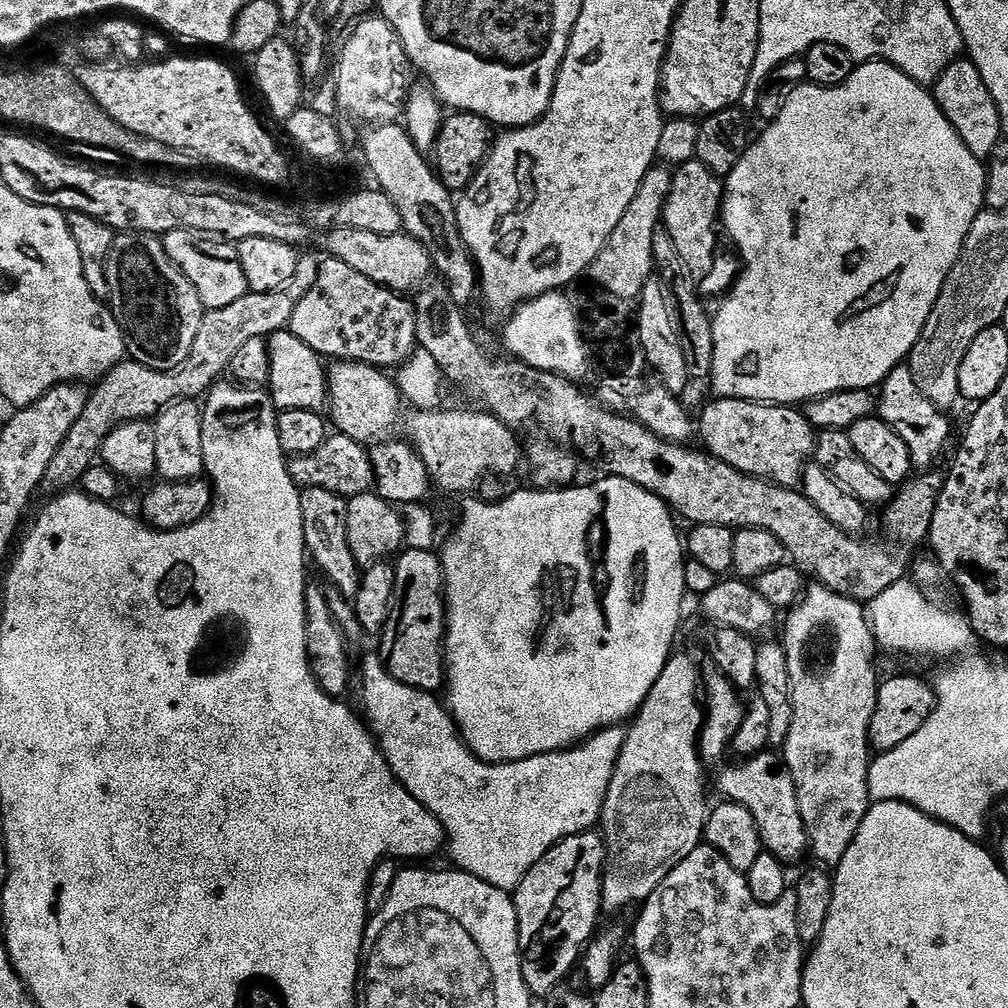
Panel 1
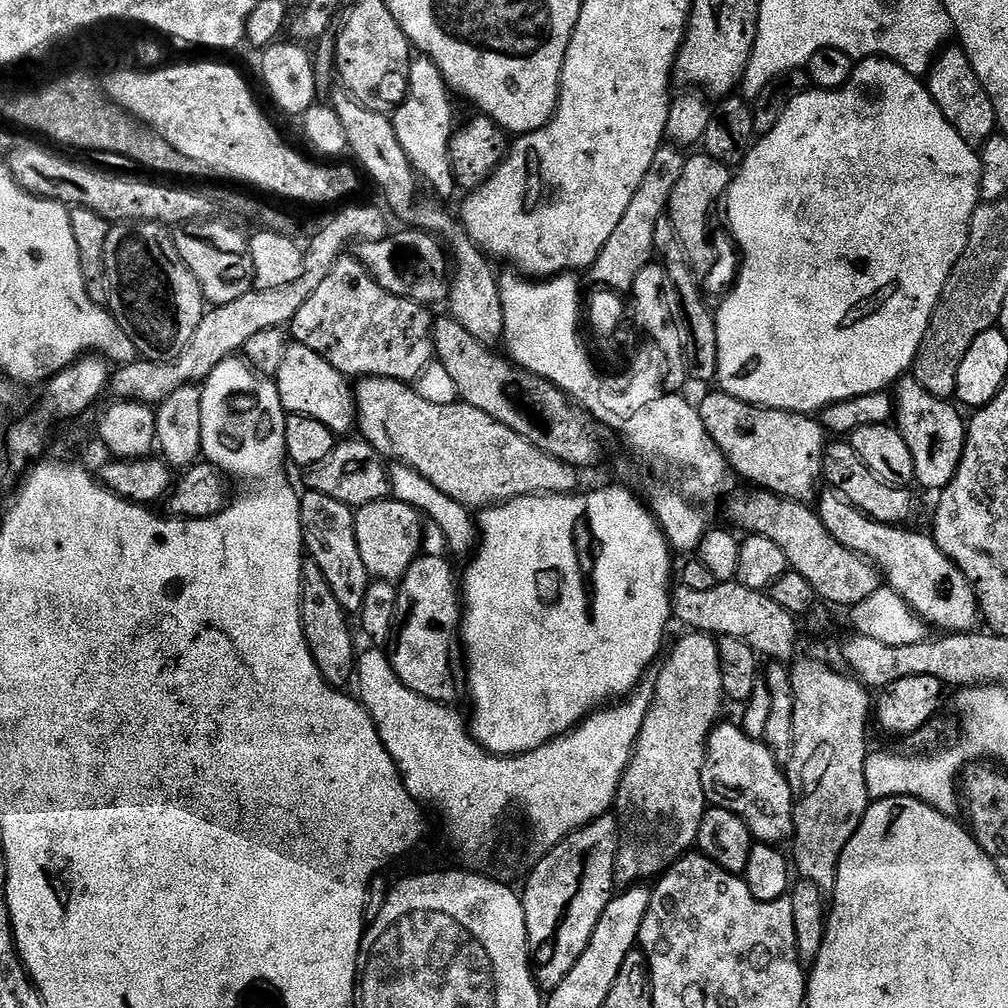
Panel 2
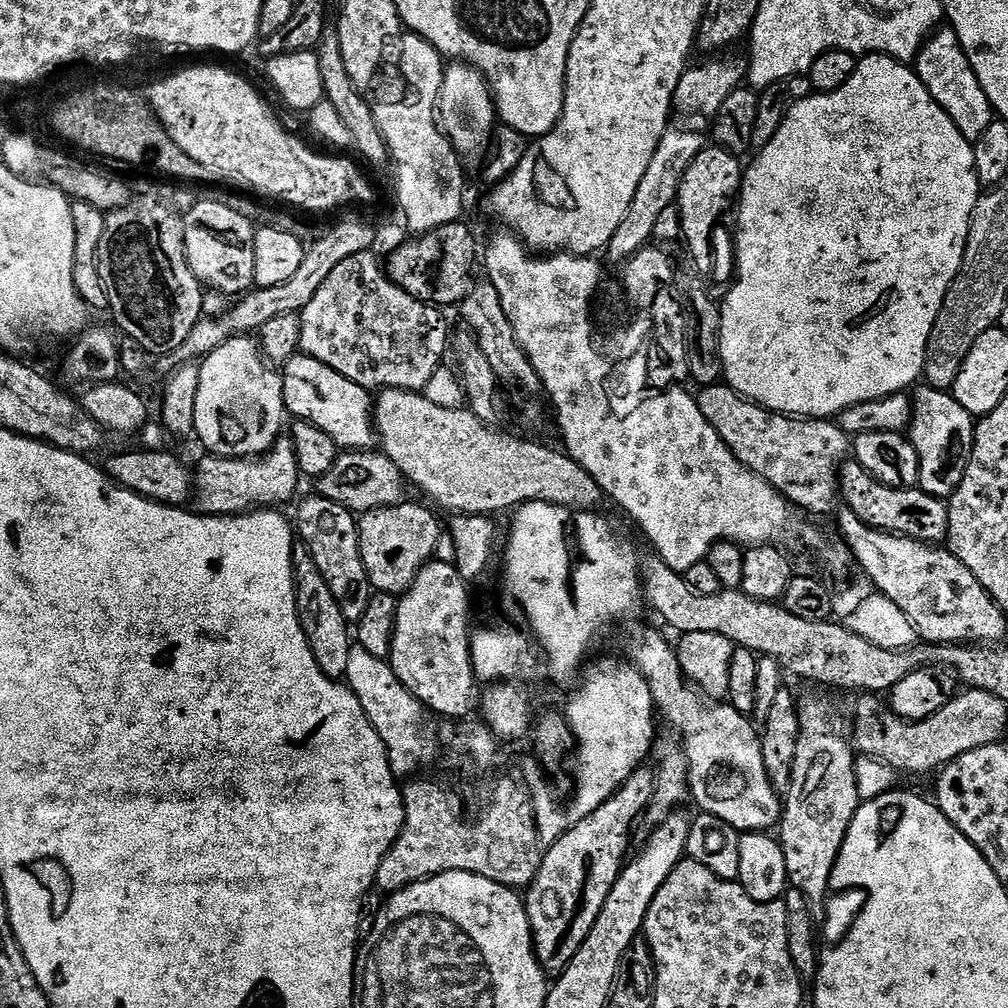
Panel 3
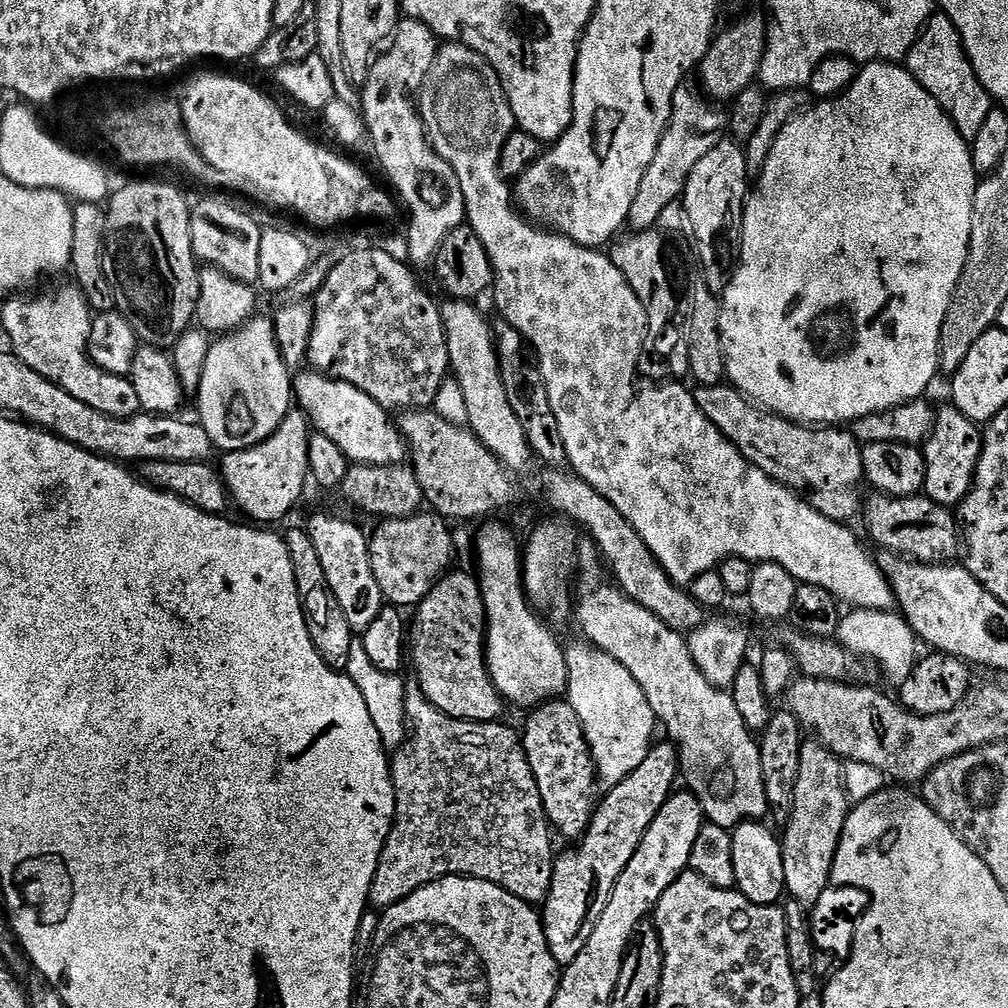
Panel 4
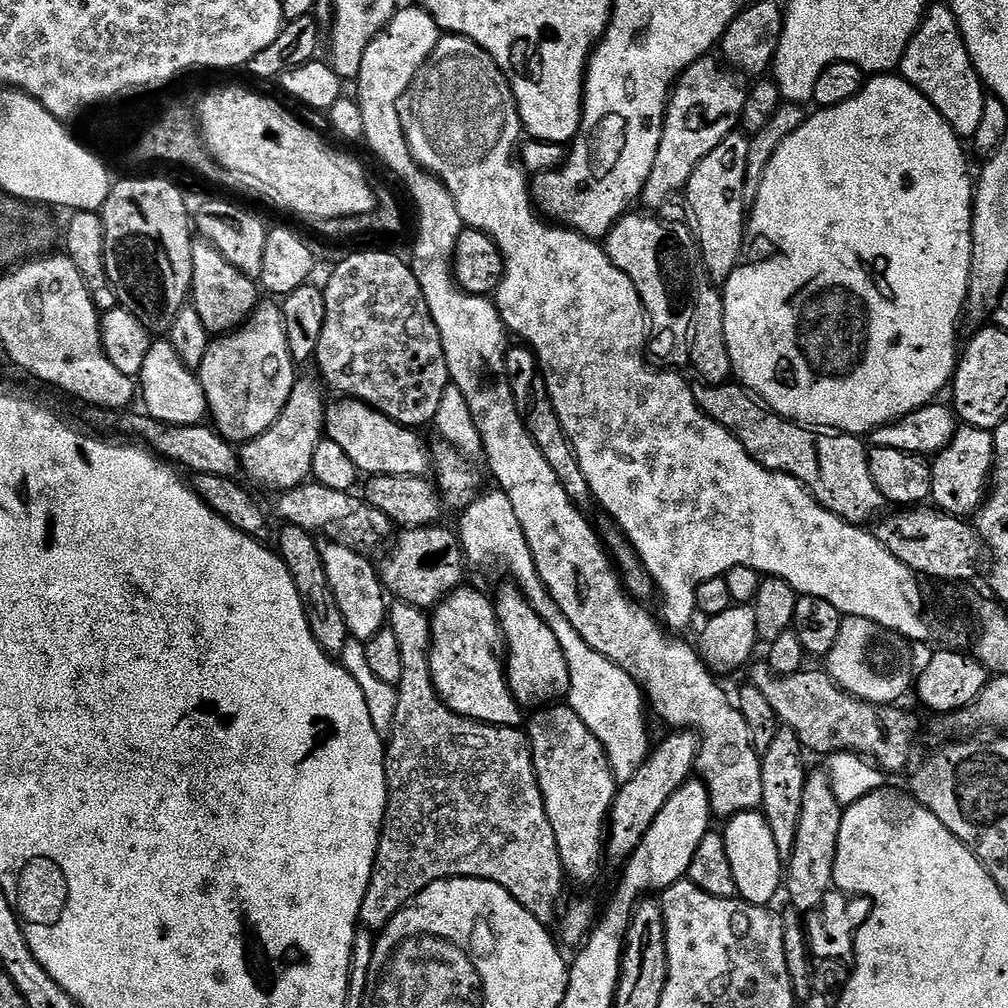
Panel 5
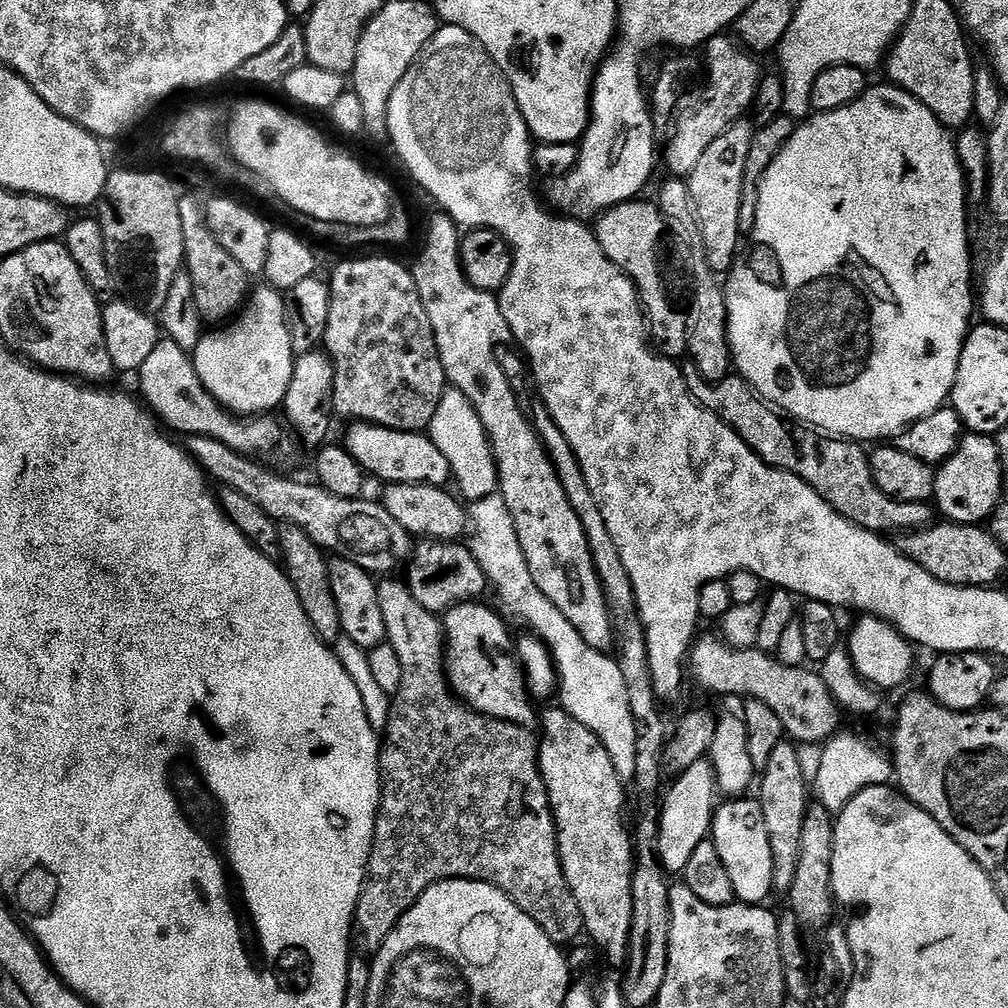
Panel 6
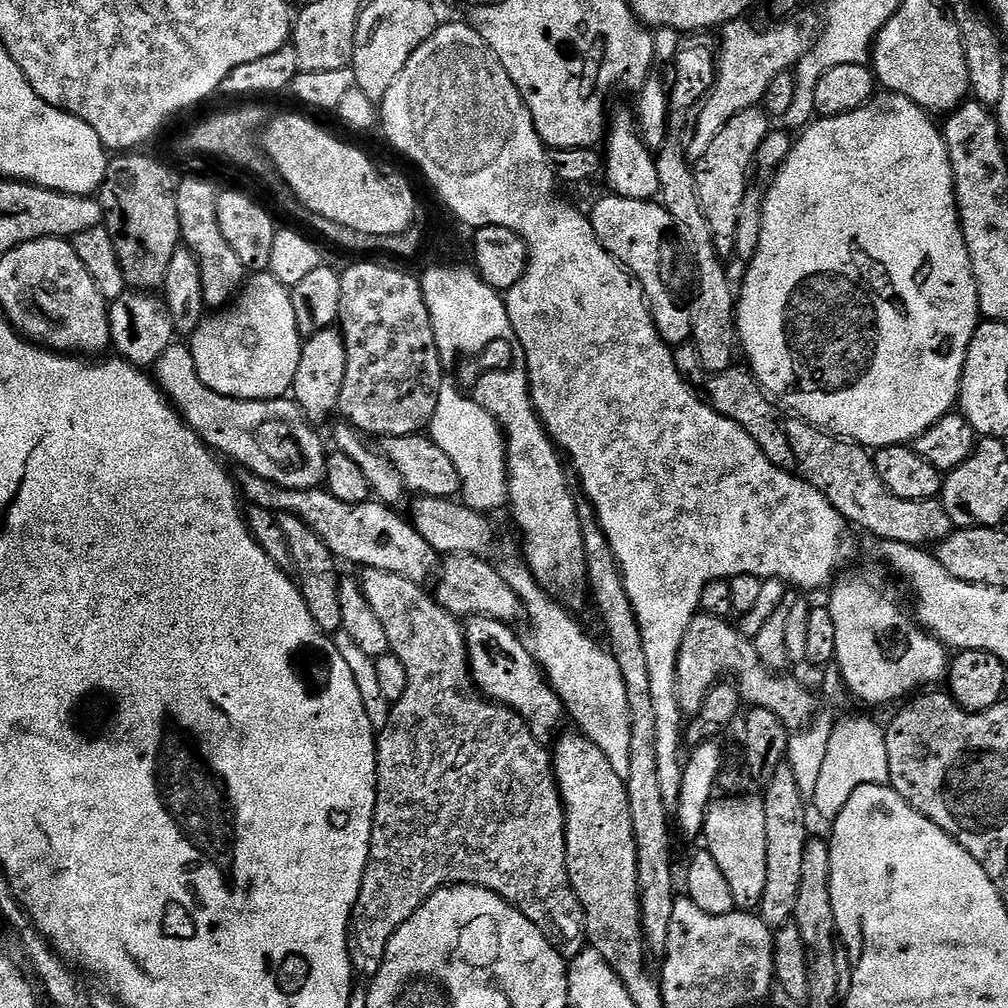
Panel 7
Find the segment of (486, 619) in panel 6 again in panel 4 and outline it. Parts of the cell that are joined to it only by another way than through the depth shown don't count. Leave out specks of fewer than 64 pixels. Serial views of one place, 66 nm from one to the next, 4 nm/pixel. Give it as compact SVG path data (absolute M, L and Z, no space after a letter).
M449 570L441 576L426 594L421 604L414 609L416 621L410 624L410 668L416 671L415 683L419 684L422 694L426 694L428 701L442 714L459 720L473 720L483 724L499 721L506 709L505 701L500 691L488 673L486 659L486 621L484 618L484 603L480 593L480 581L471 571L456 572Z

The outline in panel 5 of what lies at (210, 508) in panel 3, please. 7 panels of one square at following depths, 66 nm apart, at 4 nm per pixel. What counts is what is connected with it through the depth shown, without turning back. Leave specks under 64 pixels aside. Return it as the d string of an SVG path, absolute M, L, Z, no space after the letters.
M304 375L297 378L290 392L289 401L278 414L274 424L261 436L239 445L243 475L245 477L248 475L258 487L265 488L266 491L272 492L271 494L279 494L297 488L300 484L309 483L314 449L322 439L326 411L326 403L324 404L323 400L325 389L321 381L316 380Z

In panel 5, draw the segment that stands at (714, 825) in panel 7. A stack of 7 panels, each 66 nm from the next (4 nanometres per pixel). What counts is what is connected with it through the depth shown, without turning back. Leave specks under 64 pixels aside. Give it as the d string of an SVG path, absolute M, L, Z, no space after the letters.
M763 811L739 812L722 828L726 842L726 855L730 857L730 870L734 870L734 882L739 899L748 904L771 905L776 891L782 888L782 857L774 846L774 833L766 822Z

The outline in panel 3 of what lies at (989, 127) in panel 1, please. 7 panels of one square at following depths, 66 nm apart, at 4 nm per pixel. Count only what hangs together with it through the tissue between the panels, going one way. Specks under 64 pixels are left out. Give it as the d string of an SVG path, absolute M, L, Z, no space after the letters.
M941 26L929 36L914 61L914 71L967 140L982 138L986 126L994 119L992 103L986 98L986 90L982 90L982 82L978 82L978 74L974 74L970 58L966 58L962 42L958 42L958 34L951 26Z

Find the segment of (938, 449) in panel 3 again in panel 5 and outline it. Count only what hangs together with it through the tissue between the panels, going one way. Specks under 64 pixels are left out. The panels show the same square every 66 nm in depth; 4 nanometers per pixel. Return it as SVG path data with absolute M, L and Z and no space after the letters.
M964 424L957 427L947 446L936 453L931 461L932 494L930 500L940 511L949 512L952 516L968 518L984 503L992 475L994 458L992 438L993 433L989 429Z

